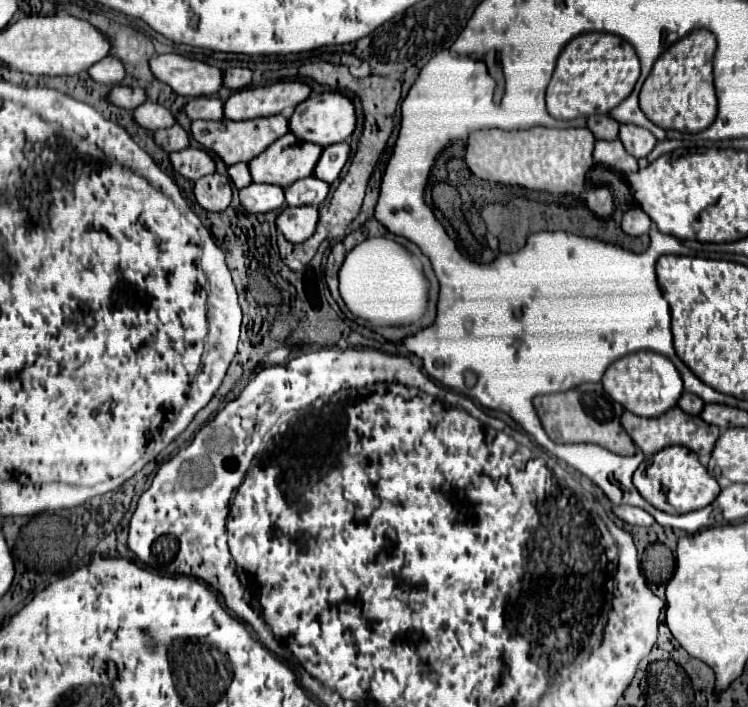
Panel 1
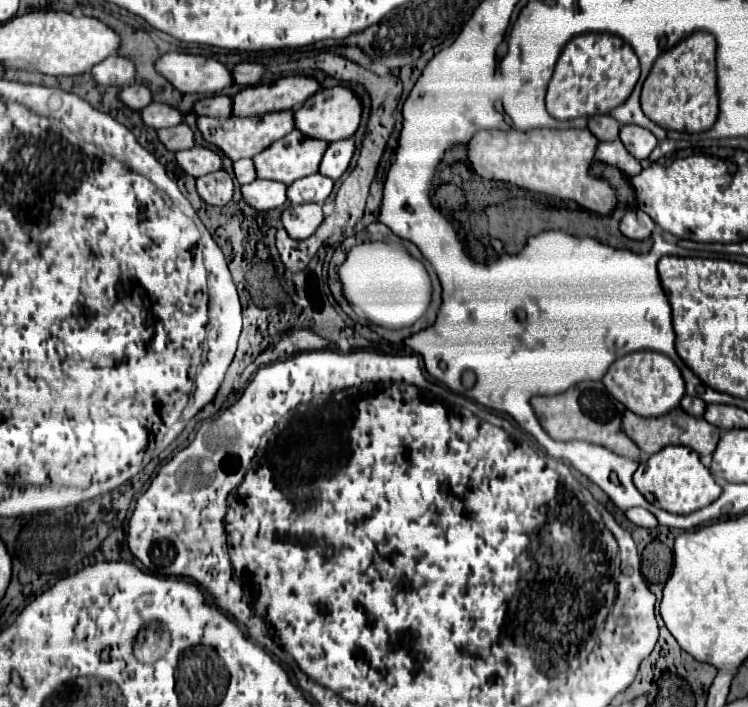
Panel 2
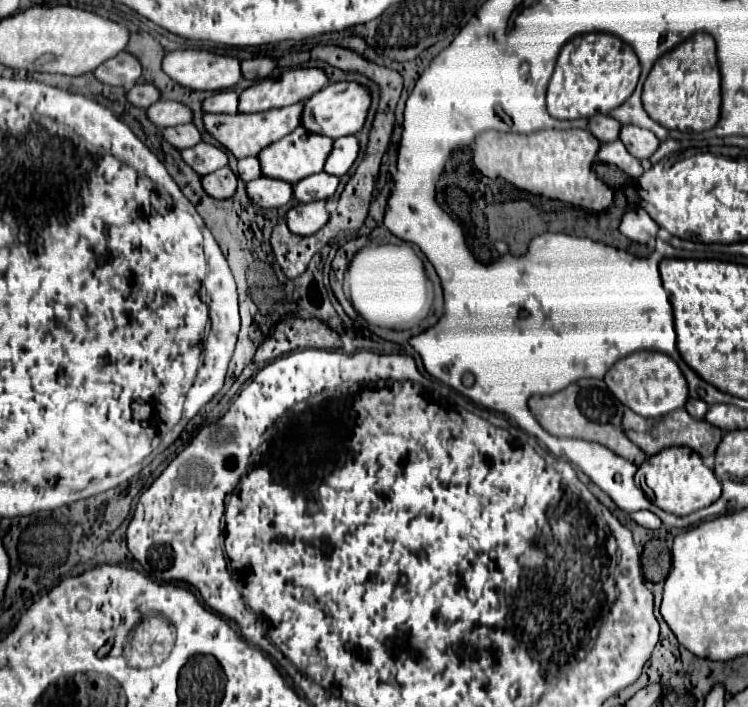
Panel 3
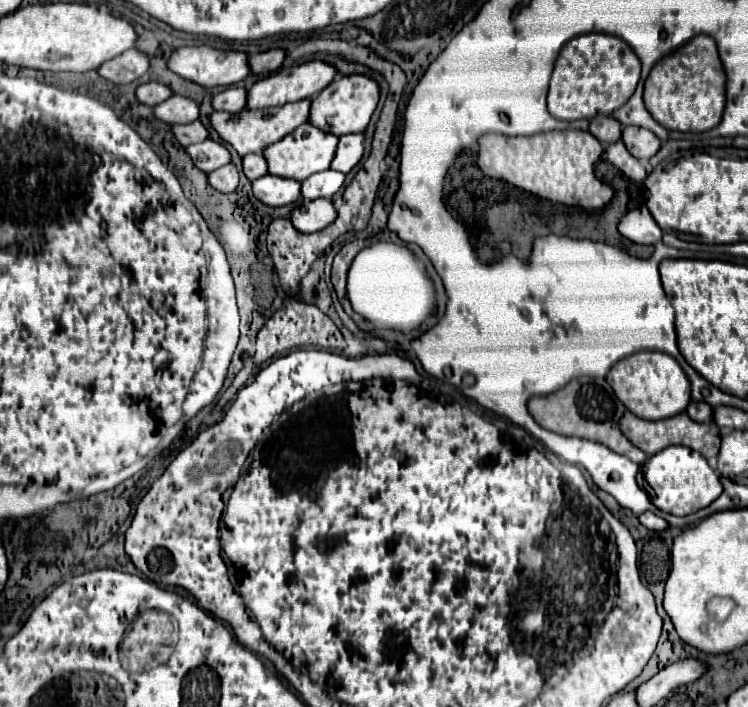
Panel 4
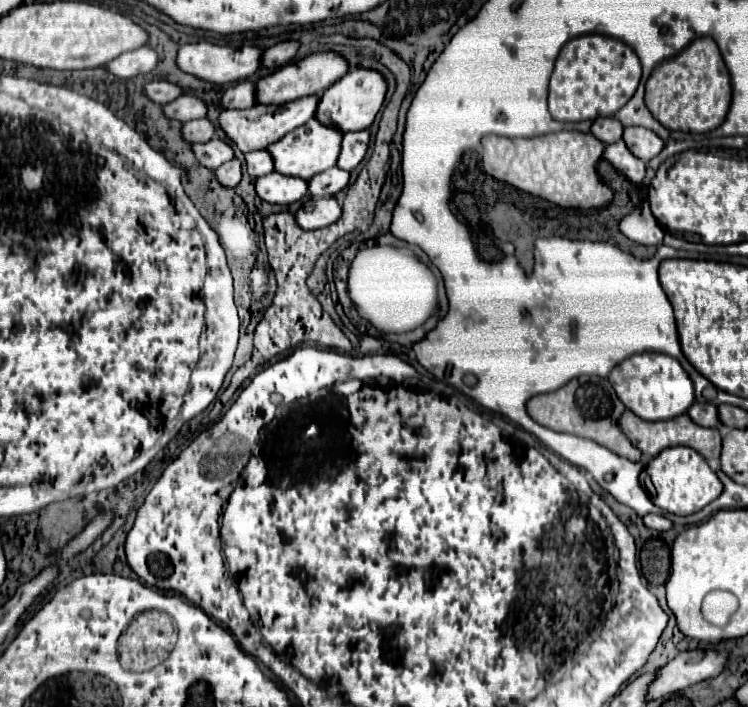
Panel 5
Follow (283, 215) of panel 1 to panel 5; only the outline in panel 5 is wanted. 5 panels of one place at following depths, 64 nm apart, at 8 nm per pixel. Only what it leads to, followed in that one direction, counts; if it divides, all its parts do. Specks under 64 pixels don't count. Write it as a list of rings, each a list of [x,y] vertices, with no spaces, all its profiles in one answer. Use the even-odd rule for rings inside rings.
[[[308,198],[294,214],[296,224],[302,230],[318,230],[334,224],[342,214],[342,206],[336,198]]]

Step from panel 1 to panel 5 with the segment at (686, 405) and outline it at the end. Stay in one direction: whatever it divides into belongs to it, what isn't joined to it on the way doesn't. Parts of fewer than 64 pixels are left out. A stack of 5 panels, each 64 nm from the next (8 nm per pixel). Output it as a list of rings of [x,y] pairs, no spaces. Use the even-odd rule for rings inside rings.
[[[694,402],[694,404],[688,408],[688,416],[690,416],[696,424],[700,424],[700,426],[704,426],[704,428],[714,428],[714,426],[720,424],[720,420],[718,420],[718,410],[716,410],[716,406],[710,404],[710,402]]]

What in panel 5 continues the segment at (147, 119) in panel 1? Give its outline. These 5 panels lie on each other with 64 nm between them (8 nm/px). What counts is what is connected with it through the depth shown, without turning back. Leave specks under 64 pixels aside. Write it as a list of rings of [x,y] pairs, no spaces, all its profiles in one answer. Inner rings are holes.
[[[182,94],[174,102],[164,104],[162,110],[166,112],[166,118],[178,120],[178,122],[188,122],[188,120],[206,116],[206,104],[200,98],[188,96],[188,94]]]

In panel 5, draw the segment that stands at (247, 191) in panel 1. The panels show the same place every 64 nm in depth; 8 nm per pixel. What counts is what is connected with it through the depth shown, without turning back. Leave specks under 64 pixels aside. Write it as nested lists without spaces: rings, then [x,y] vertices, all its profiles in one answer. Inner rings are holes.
[[[278,172],[266,174],[262,178],[256,180],[256,194],[270,204],[292,204],[298,202],[300,198],[304,198],[308,192],[308,184],[300,178],[292,178],[292,176],[282,176]]]

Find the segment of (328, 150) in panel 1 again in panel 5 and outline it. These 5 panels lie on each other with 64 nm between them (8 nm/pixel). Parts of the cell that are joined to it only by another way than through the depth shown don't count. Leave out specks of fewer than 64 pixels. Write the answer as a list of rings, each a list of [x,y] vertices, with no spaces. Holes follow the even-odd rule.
[[[368,130],[344,134],[344,138],[342,138],[342,150],[340,150],[336,166],[340,166],[346,172],[354,170],[362,162],[364,154],[368,150],[368,140],[370,140]]]

